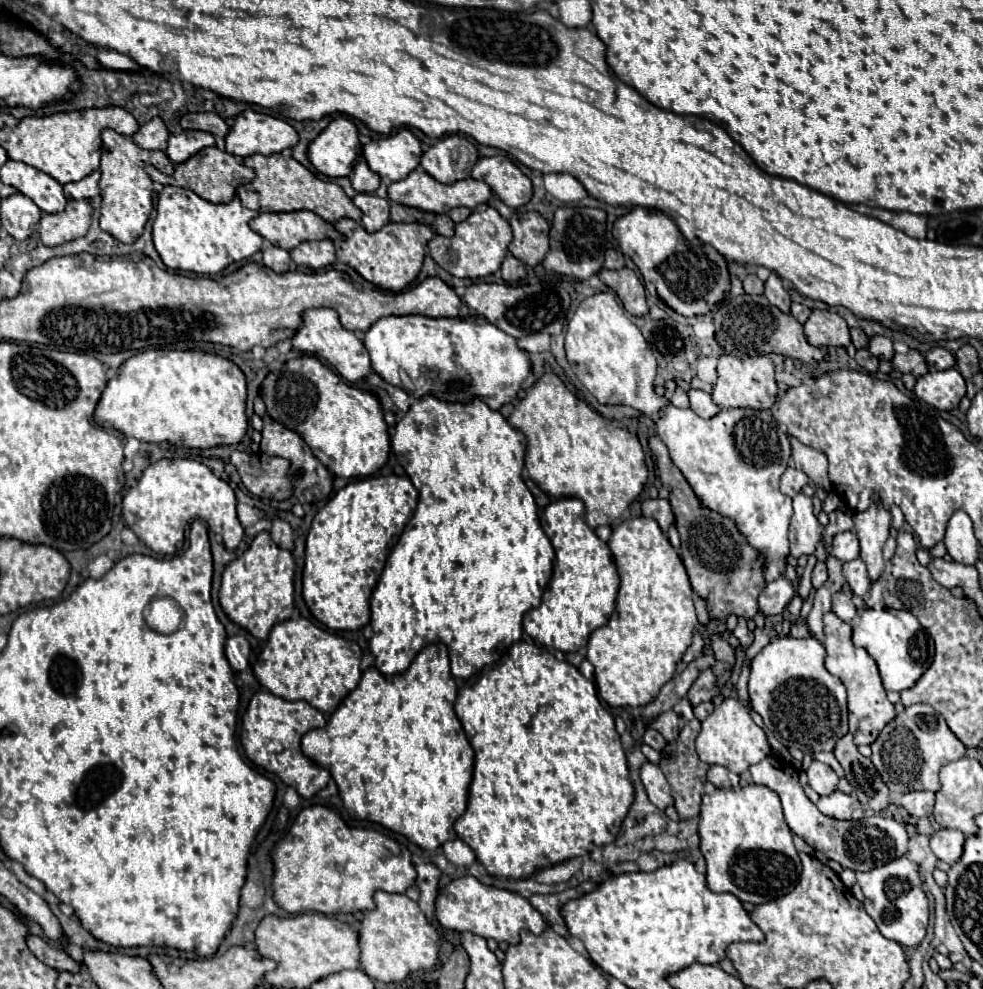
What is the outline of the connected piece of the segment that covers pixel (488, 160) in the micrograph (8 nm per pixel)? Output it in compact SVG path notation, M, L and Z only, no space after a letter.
M507 155L481 157L471 177L485 181L493 193L513 209L529 203L533 195L531 179Z

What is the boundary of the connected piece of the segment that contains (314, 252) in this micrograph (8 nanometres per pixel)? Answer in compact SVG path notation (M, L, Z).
M329 239L305 241L291 251L291 259L297 265L305 265L309 269L321 269L335 261L335 247Z

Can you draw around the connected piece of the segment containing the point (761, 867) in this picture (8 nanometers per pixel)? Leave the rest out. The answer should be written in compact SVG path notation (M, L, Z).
M745 785L741 789L715 789L703 795L699 837L707 863L707 887L715 893L731 893L739 901L759 905L787 895L801 877L793 833L783 819L777 793L767 787Z

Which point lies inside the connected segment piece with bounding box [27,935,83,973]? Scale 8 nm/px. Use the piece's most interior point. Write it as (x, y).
(59, 960)

